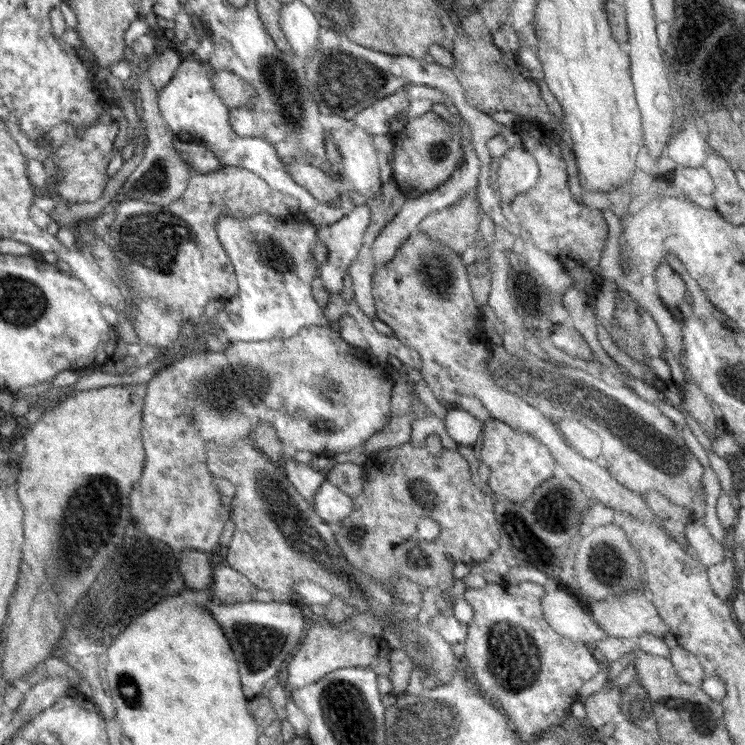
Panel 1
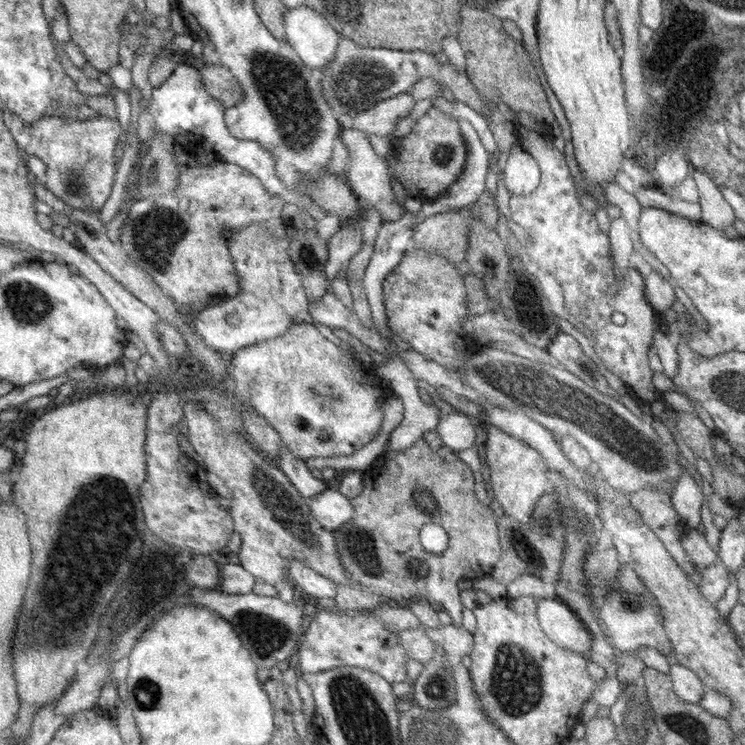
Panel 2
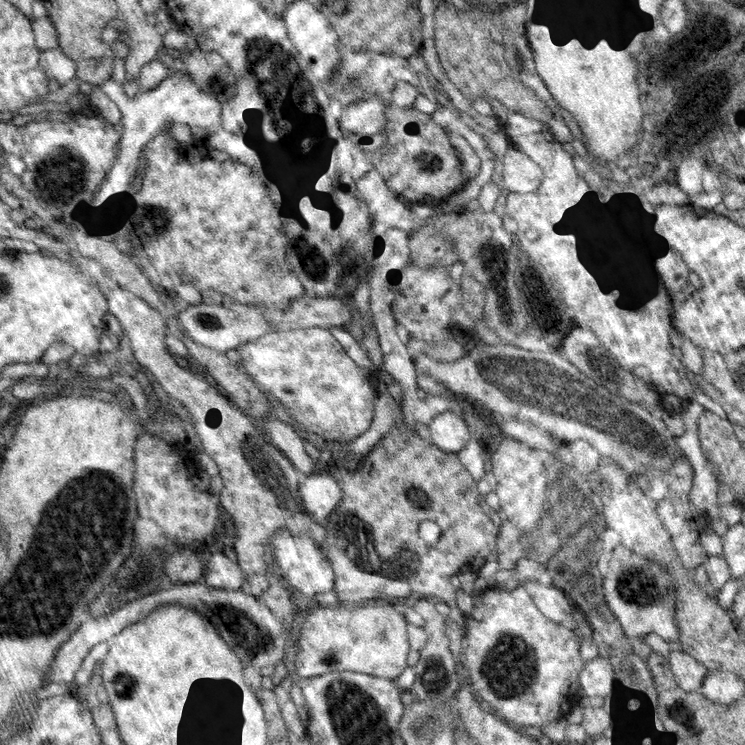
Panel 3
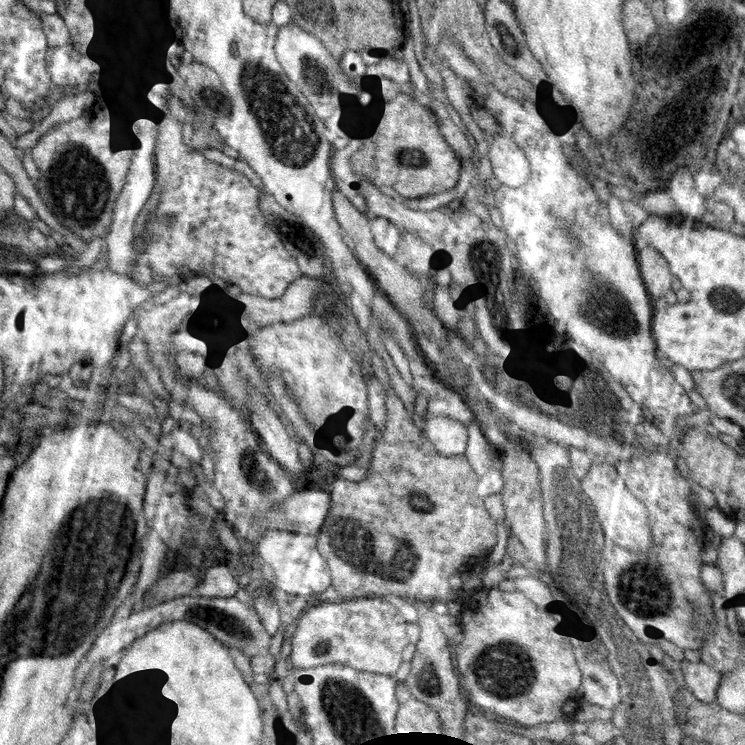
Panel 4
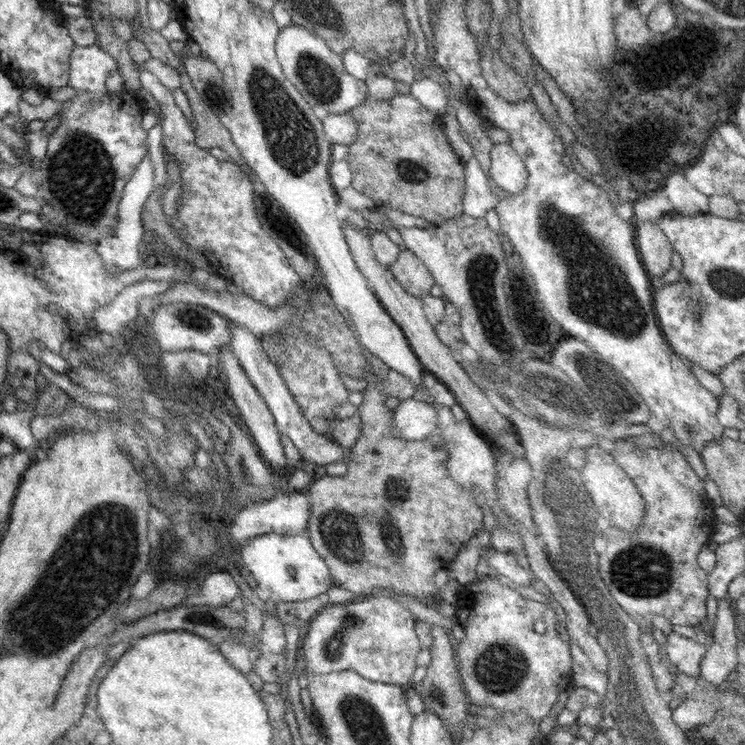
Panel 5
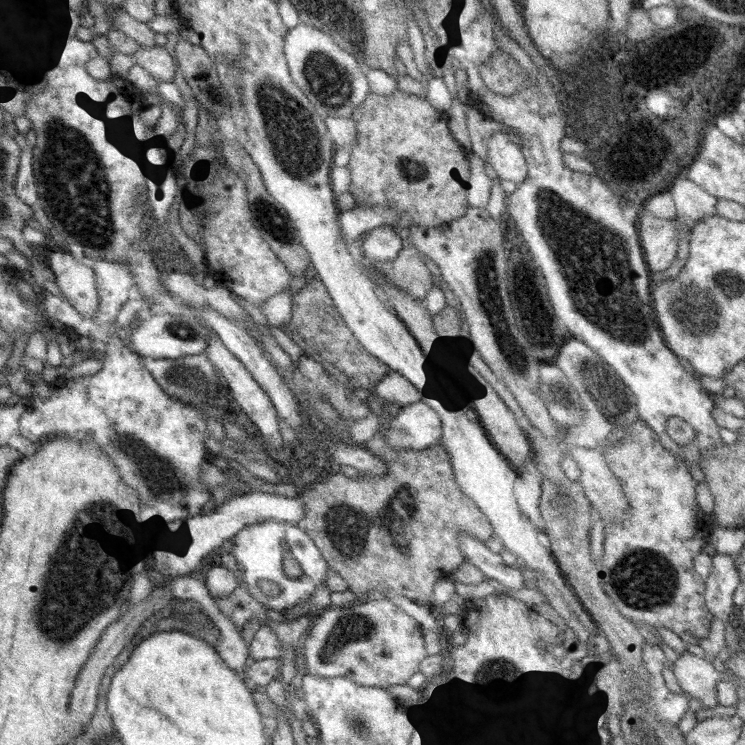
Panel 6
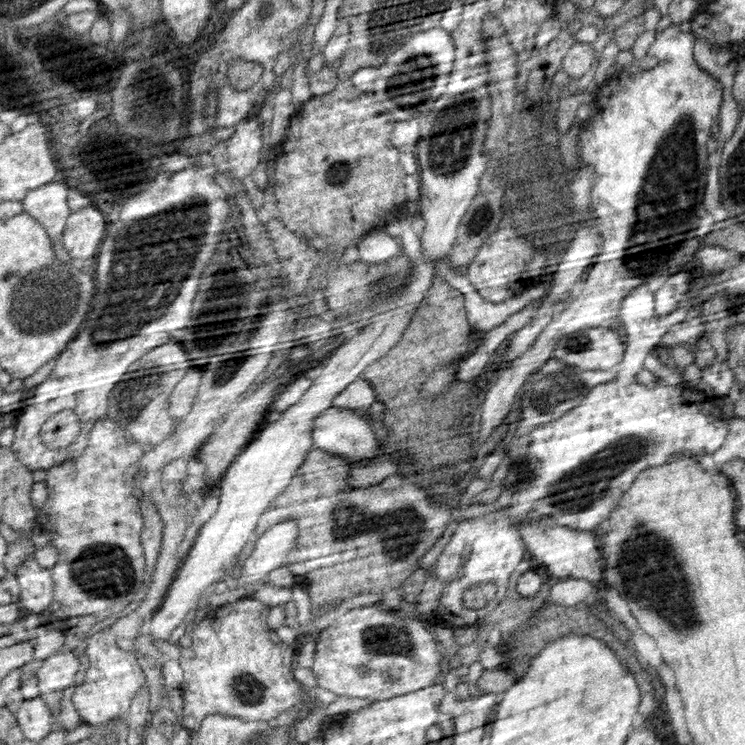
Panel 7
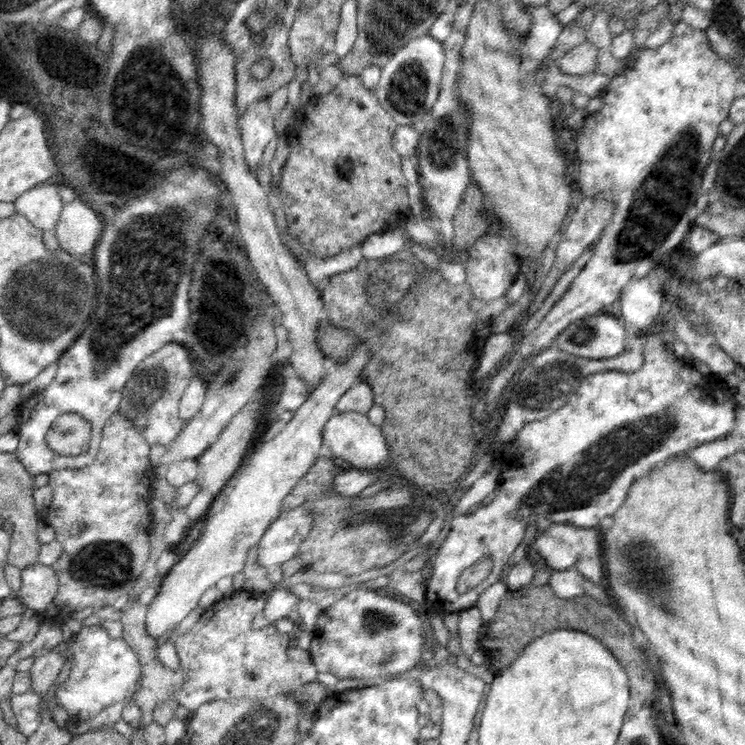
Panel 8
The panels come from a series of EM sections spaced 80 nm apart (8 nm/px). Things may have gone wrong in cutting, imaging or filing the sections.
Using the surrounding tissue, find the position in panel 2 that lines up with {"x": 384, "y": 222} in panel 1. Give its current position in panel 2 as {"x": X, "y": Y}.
{"x": 387, "y": 220}

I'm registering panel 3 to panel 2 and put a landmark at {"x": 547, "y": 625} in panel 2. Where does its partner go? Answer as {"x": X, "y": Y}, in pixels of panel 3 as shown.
{"x": 545, "y": 609}

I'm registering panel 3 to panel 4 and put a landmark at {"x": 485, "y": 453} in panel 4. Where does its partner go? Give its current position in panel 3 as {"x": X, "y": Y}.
{"x": 479, "y": 452}

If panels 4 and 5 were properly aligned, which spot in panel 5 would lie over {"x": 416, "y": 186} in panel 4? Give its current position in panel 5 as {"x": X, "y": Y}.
{"x": 420, "y": 199}

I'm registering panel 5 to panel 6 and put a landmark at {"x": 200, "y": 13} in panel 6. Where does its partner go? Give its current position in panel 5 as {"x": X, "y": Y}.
{"x": 202, "y": 19}

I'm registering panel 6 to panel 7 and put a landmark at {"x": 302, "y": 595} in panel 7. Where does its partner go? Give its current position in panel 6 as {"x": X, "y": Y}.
{"x": 438, "y": 587}

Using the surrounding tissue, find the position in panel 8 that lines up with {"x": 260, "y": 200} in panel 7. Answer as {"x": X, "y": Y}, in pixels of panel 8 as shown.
{"x": 264, "y": 194}

